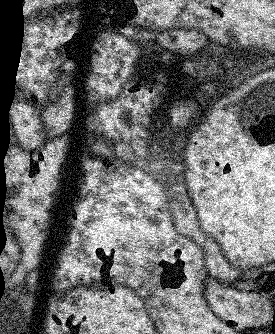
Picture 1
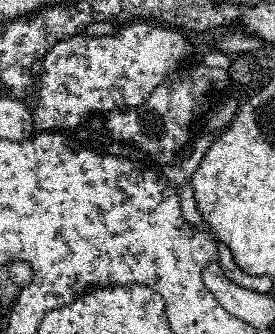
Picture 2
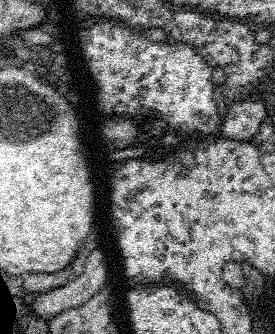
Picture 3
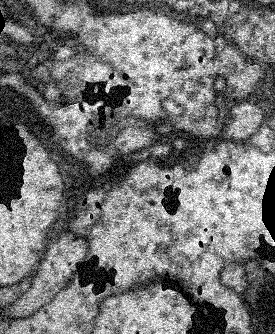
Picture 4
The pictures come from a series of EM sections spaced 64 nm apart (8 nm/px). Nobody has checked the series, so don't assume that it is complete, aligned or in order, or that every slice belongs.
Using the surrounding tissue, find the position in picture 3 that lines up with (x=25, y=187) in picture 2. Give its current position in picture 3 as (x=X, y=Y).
(x=221, y=192)

